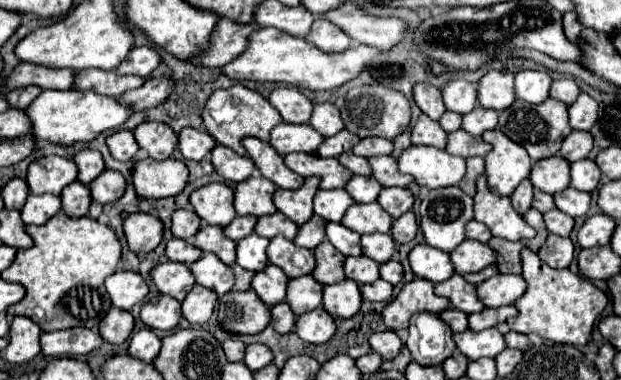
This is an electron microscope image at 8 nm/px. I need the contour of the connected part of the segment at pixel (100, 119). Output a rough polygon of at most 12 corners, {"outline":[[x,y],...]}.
{"outline":[[42,91],[36,139],[72,145],[126,123],[130,105],[94,91]]}

